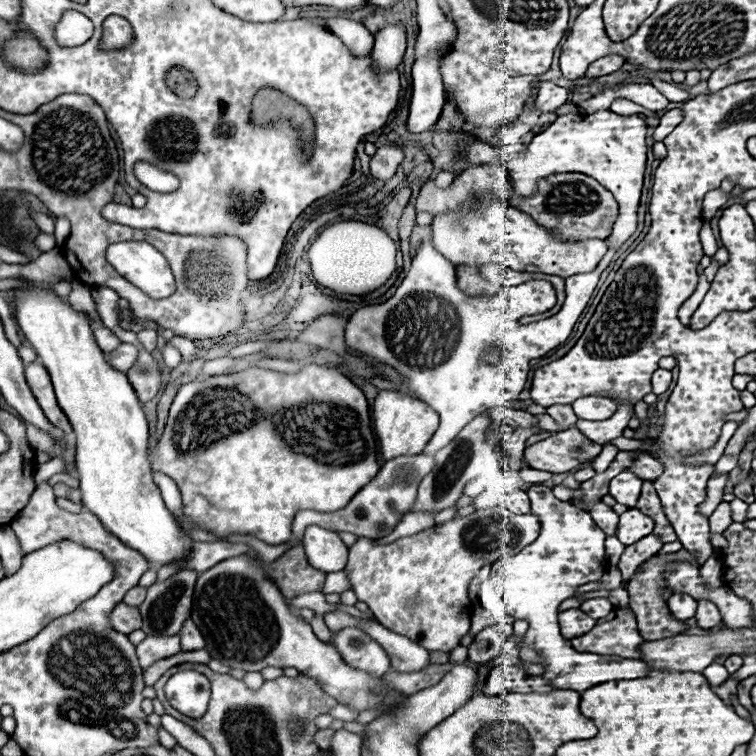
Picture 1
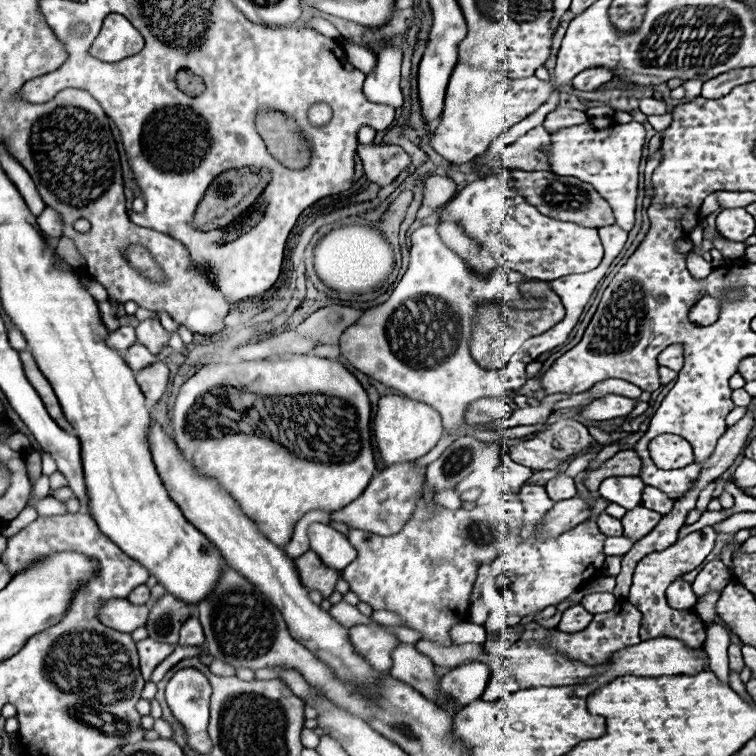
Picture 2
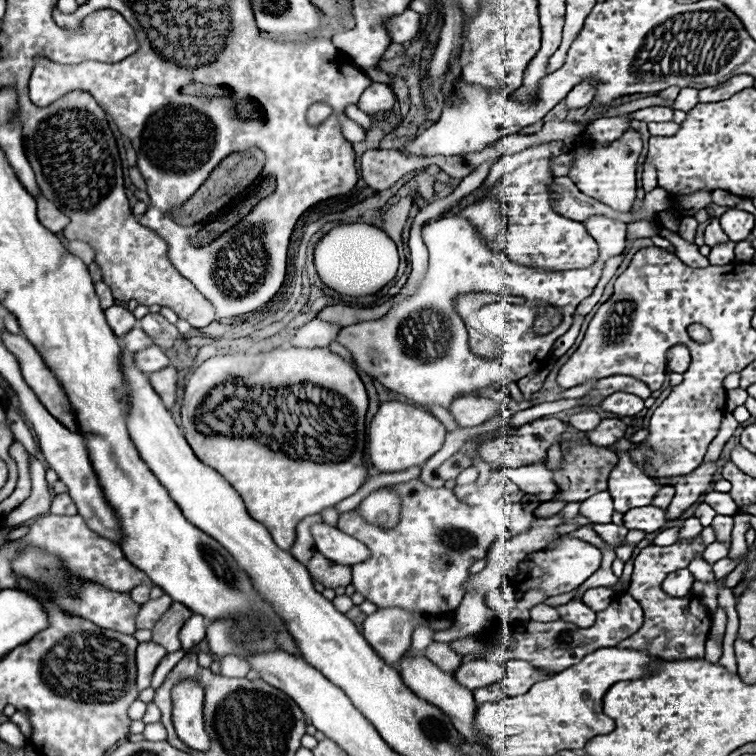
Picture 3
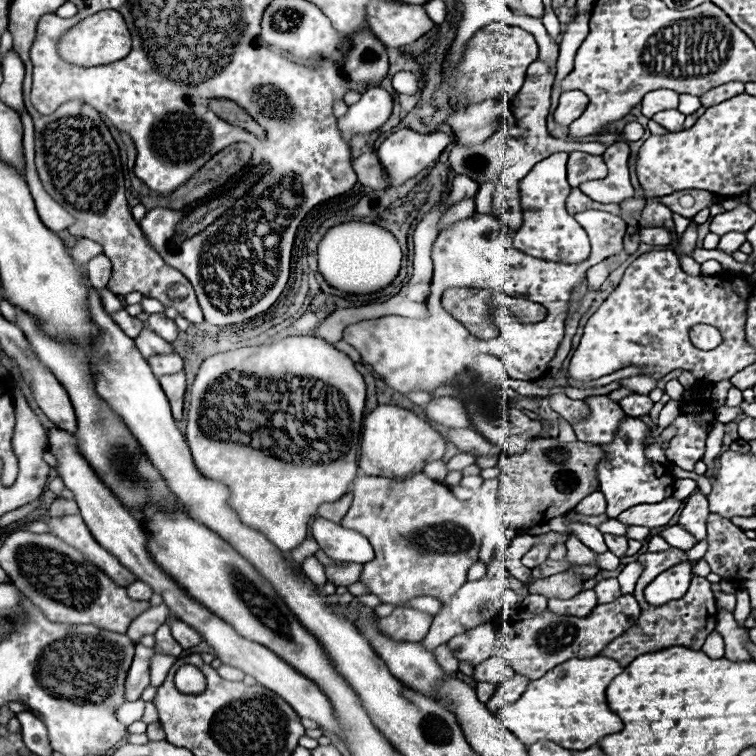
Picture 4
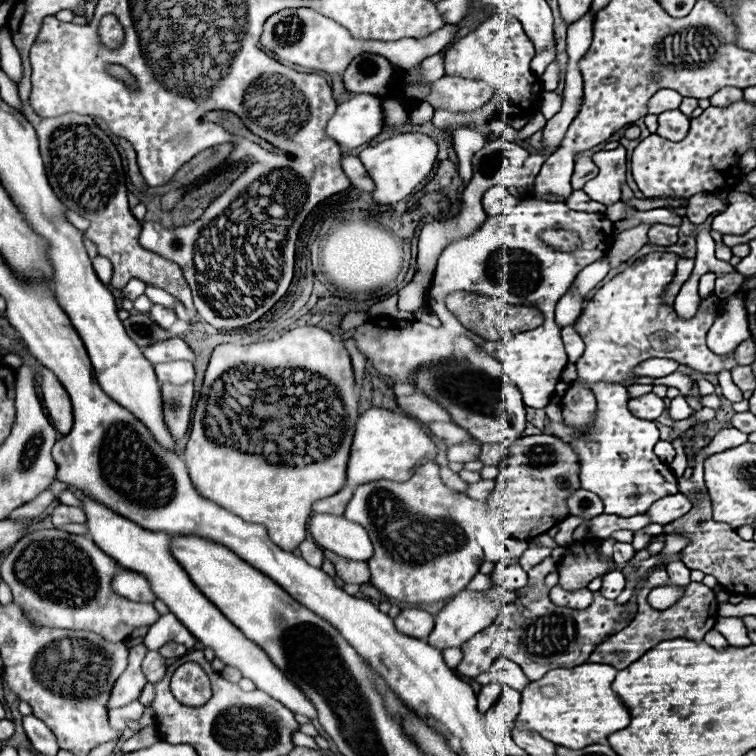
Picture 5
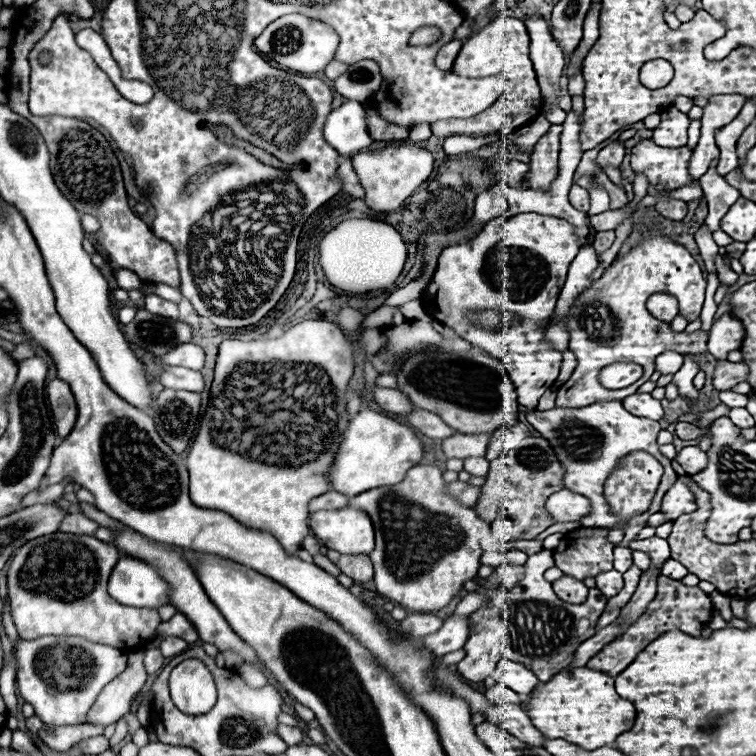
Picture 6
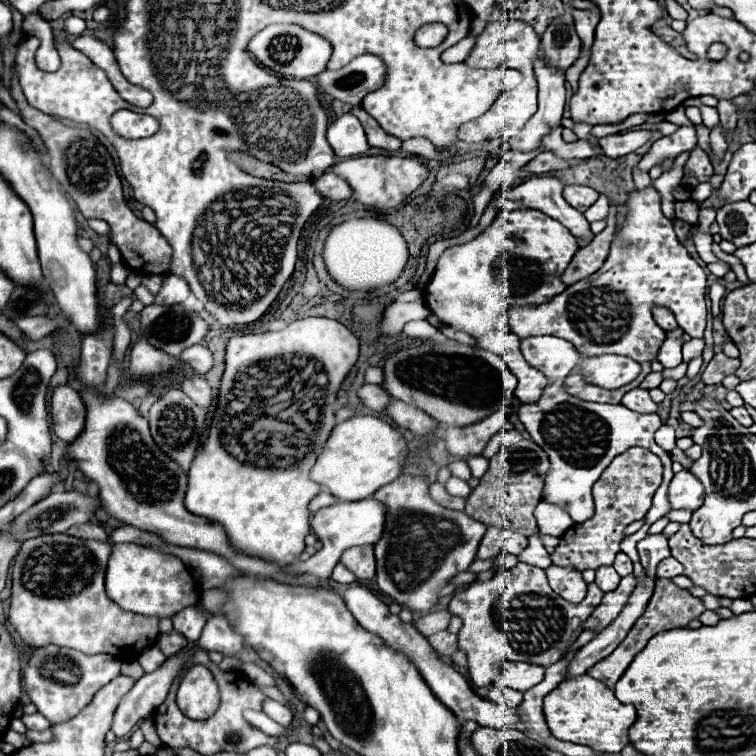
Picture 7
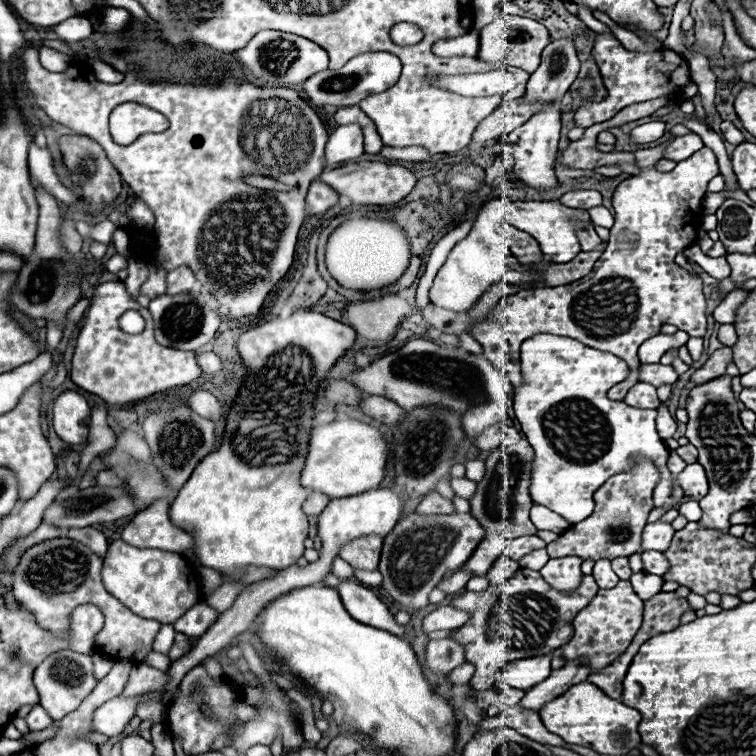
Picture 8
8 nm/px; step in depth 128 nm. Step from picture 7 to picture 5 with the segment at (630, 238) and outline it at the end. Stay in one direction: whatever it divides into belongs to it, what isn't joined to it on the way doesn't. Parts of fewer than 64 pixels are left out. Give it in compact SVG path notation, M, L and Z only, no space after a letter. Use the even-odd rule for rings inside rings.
M652 252L638 258L624 272L616 274L608 284L604 284L594 298L588 302L584 312L578 316L574 328L584 340L584 354L576 362L578 378L586 382L580 386L576 380L562 398L562 416L566 424L578 430L586 430L586 424L594 418L597 402L590 384L612 382L630 386L632 368L648 358L672 358L704 374L718 374L720 370L734 368L734 354L722 360L718 354L710 352L706 346L706 332L714 322L714 312L696 314L692 320L680 320L676 312L660 302L662 290L674 280L678 254L674 252ZM662 332L662 334L658 334ZM595 402L595 406L594 406Z

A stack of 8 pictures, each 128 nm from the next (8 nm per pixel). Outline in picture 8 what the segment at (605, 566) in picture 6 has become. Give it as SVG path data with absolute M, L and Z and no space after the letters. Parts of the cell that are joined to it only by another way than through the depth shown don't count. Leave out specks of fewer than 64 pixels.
M644 457L635 459L634 468L612 476L594 492L594 512L564 530L554 542L546 546L550 558L554 556L582 556L582 560L614 560L618 556L632 556L642 552L642 532L648 520L650 510L654 508L653 490L658 482L658 470L654 464Z

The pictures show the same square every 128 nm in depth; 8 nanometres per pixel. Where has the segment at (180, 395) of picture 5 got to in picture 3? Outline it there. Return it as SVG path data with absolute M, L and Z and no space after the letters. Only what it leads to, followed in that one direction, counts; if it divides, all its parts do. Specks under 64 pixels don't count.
M170 366L164 368L162 372L150 374L150 382L154 384L154 390L162 396L166 408L172 408L176 402L176 382L178 382L178 372Z

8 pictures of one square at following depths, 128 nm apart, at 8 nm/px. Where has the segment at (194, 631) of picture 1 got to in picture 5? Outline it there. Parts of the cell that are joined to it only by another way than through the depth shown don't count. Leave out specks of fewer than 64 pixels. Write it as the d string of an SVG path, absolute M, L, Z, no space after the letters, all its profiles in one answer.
M164 614L148 628L144 646L148 650L158 650L170 640L178 640L180 644L186 644L186 648L192 648L196 644L196 638L182 626L182 622L174 614Z

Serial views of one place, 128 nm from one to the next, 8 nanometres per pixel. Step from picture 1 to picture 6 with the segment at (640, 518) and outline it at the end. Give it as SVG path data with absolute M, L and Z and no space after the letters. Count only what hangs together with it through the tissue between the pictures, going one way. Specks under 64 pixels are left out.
M678 476L674 486L664 496L660 512L664 512L670 520L676 520L682 514L696 512L696 508L698 508L696 506L696 496L694 496L694 492L688 486L688 478L686 476Z

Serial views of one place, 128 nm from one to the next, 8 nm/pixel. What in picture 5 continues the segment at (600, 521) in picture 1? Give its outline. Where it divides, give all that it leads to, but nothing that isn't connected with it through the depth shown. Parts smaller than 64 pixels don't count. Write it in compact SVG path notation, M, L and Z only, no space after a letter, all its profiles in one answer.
M616 542L616 544L614 544L614 566L616 566L616 568L624 566L634 554L636 554L636 550L632 548L632 544Z

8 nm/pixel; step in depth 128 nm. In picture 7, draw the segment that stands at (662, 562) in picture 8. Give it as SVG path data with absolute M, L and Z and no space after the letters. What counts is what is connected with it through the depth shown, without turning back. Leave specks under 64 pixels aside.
M670 556L670 558L666 558L666 560L662 560L662 562L658 564L656 576L674 578L674 576L678 576L678 574L682 574L682 564L678 564L678 562L676 562L672 556Z

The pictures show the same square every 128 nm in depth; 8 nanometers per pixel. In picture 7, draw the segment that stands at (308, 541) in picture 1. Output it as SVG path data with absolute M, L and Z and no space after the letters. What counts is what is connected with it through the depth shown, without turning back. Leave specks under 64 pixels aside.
M366 498L366 500L356 500L356 502L336 502L332 506L320 508L310 526L318 540L322 540L322 550L318 550L314 556L310 556L306 562L294 562L290 566L284 566L282 572L288 576L302 576L310 574L318 580L328 580L334 566L338 564L342 552L352 546L362 546L362 544L376 544L376 540L382 536L384 530L384 520L386 520L386 506L378 500Z

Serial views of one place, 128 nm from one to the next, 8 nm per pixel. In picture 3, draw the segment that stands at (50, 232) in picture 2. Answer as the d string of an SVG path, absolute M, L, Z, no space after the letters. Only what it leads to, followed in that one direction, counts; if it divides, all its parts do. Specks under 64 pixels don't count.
M38 192L38 220L42 222L42 226L46 226L50 232L58 234L62 232L68 224L70 224L70 218L64 216L52 202L46 200L46 196L42 196L42 192Z

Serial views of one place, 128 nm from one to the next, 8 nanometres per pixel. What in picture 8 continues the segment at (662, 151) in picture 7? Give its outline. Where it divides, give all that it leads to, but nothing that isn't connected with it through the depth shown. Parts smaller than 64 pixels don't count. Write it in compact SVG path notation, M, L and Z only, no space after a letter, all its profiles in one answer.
M686 134L686 136L678 136L672 140L672 144L666 148L664 158L674 160L674 162L682 162L686 158L690 158L692 154L696 154L698 150L702 150L704 144L700 140L698 134Z

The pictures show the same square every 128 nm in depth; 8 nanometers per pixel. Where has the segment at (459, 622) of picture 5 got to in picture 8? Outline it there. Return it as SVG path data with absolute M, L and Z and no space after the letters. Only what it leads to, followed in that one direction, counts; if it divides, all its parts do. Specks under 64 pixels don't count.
M452 638L430 640L426 646L426 666L438 676L446 678L454 668L466 662L464 648Z

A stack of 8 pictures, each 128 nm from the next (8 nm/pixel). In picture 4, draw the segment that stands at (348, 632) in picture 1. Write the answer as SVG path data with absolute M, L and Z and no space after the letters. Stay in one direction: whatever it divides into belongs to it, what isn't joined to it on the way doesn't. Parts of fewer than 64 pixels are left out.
M396 608L390 616L378 620L380 630L398 642L420 642L428 634L432 616L412 608Z

